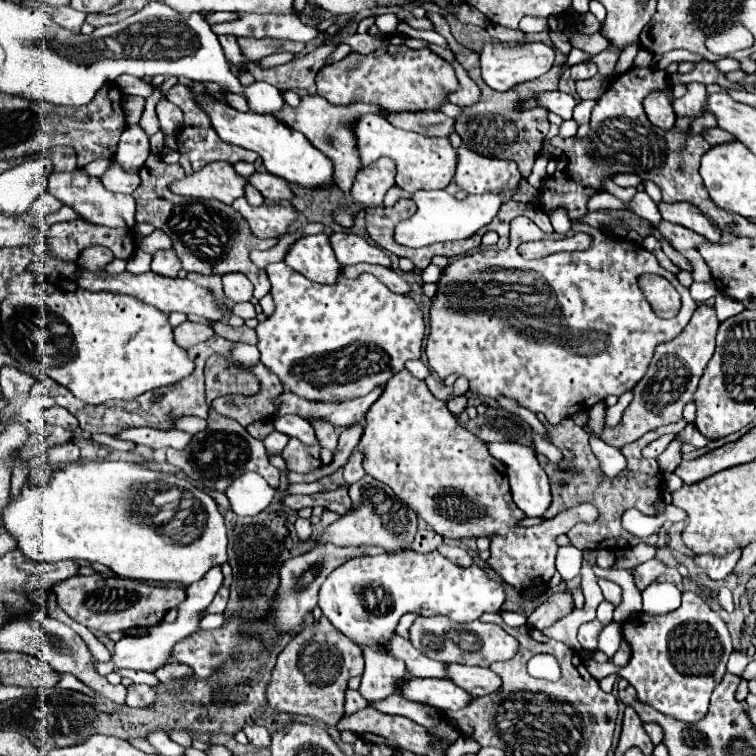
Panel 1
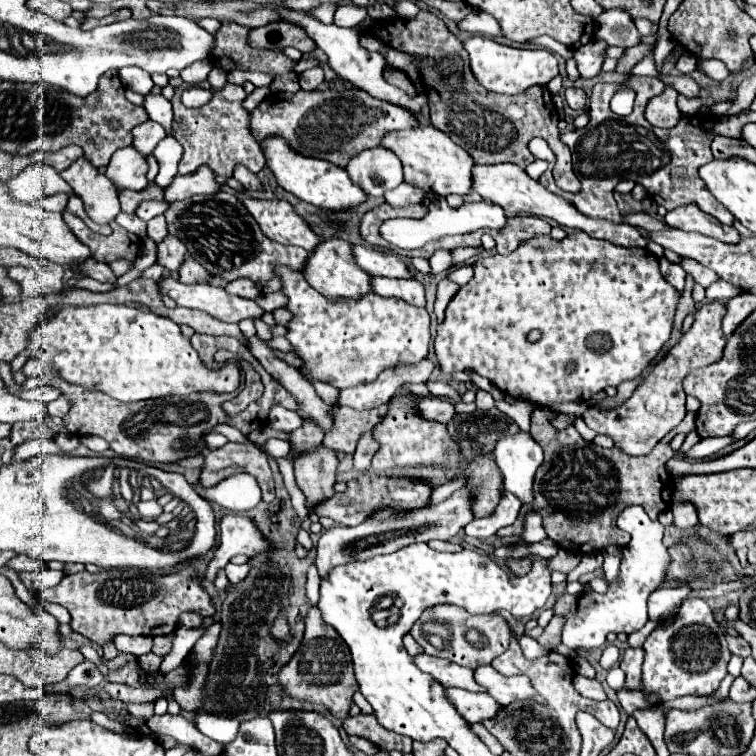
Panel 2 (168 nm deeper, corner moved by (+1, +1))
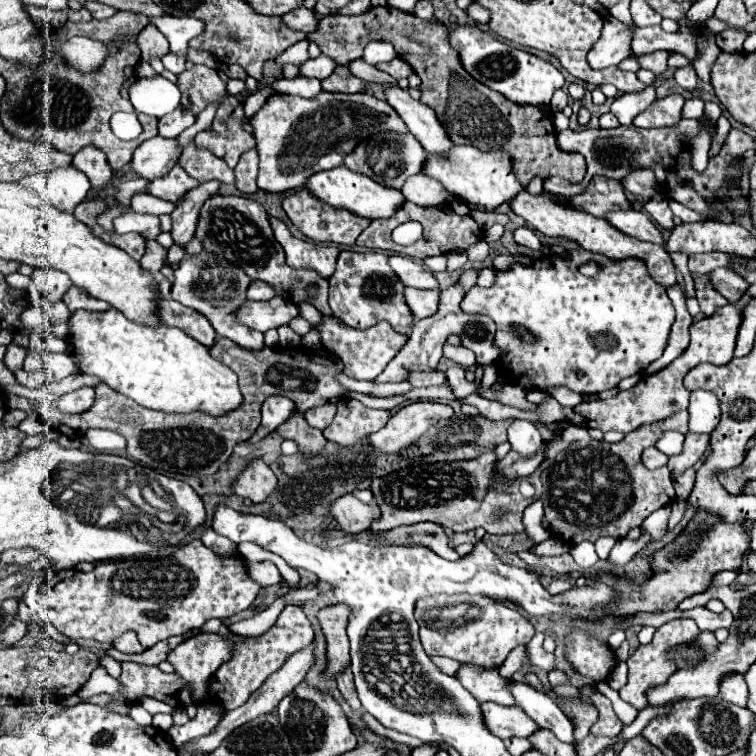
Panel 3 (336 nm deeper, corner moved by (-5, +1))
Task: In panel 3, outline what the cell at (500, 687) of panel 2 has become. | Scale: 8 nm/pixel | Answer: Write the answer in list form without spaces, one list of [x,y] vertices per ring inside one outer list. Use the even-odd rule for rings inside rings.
[[[512,682],[510,690],[518,702],[518,706],[540,726],[550,730],[558,740],[562,742],[574,742],[574,726],[570,718],[556,706],[552,698],[546,694],[538,692],[536,688],[522,684],[522,682]]]

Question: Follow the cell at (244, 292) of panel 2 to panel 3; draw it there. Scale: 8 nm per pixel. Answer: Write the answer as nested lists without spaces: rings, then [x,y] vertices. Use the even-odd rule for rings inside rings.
[[[252,282],[248,288],[248,300],[272,300],[274,290],[264,282]]]

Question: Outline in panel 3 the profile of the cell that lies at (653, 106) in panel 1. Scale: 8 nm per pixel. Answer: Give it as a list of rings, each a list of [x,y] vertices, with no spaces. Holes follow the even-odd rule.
[[[670,94],[662,100],[656,100],[634,118],[634,126],[638,128],[674,126],[682,119],[681,112],[684,102],[685,99],[679,94]]]

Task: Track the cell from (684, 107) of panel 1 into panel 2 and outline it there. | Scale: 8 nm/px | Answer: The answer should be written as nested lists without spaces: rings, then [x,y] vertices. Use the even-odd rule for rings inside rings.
[[[664,76],[666,84],[672,84],[680,94],[684,94],[686,98],[698,98],[700,94],[700,86],[692,80],[692,76]]]

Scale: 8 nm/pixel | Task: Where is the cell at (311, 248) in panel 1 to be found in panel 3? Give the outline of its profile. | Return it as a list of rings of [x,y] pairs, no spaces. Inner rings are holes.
[[[340,252],[336,272],[330,278],[330,308],[336,318],[352,328],[368,328],[376,322],[388,322],[398,334],[408,336],[414,314],[404,302],[404,284],[388,266],[388,256],[382,252]]]

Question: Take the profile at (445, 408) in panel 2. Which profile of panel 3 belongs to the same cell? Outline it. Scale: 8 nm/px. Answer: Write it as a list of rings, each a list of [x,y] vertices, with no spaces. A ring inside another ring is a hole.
[[[412,402],[400,408],[384,428],[372,432],[368,440],[384,454],[396,454],[400,448],[412,444],[420,434],[442,418],[454,414],[452,406],[438,402]]]

